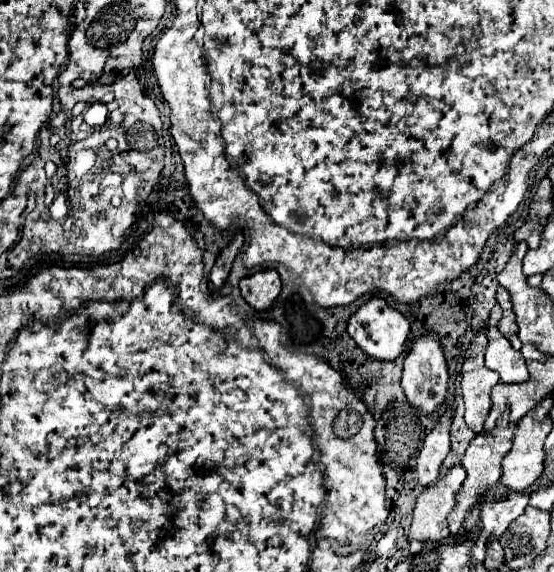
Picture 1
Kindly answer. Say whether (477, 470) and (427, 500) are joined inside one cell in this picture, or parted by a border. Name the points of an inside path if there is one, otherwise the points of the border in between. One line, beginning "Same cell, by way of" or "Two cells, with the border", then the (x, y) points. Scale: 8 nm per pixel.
Two cells, with the border (451, 535), (447, 516), (455, 505), (456, 493), (460, 490), (464, 479), (467, 477), (466, 468), (461, 466), (461, 464)

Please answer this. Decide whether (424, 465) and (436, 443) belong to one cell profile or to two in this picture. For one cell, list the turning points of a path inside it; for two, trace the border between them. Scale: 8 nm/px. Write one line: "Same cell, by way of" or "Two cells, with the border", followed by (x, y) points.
Same cell, by way of (427, 452)

